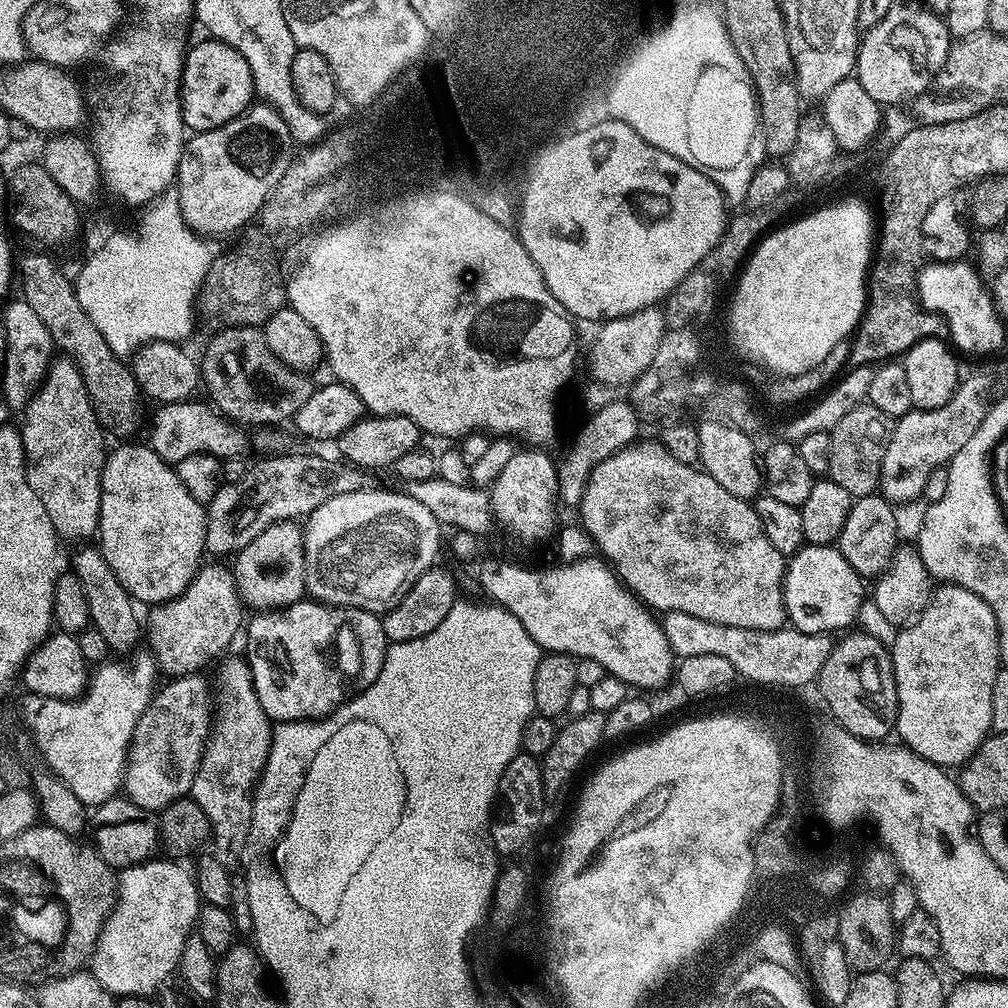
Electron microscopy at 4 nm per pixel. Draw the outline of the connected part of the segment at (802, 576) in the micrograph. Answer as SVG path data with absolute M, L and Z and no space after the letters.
M808 544L800 548L787 561L784 574L784 606L791 627L799 632L825 634L839 633L839 628L851 629L864 600L864 584L865 581L851 568L838 547Z

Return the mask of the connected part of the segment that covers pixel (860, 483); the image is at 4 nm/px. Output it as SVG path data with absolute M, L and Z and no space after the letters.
M865 402L854 410L850 410L850 414L842 418L842 422L832 427L830 466L827 475L854 498L867 496L877 491L877 477L880 474L890 437L888 424L890 424L888 415L876 409L871 403Z

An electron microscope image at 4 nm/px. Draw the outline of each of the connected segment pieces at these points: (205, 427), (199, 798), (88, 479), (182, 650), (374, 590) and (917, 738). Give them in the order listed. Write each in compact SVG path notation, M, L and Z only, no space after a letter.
M195 399L180 400L176 404L160 404L156 417L152 420L152 440L150 447L162 459L175 465L182 462L182 458L190 458L190 454L205 452L217 456L221 462L228 462L244 451L249 451L250 442L228 420L219 416L221 413L215 407L207 408L204 404L196 404Z
M247 659L228 661L220 684L224 687L224 717L221 720L219 717L214 737L204 751L190 796L202 806L210 822L210 844L216 847L216 860L232 870L244 859L244 847L252 825L252 797L268 761L274 724L268 719L266 710L262 710L262 702L258 702Z
M64 354L53 359L52 365L44 376L40 389L30 397L22 409L24 424L19 425L22 446L24 447L24 469L28 484L42 498L50 522L54 522L57 537L84 542L87 536L95 537L100 527L100 479L106 459L104 438L106 432L100 427L96 417L96 408L77 361Z
M212 562L212 565L201 567L196 573L190 586L180 596L168 600L165 604L157 604L146 616L146 626L150 628L150 640L152 648L160 662L161 668L169 672L169 677L191 676L204 670L215 656L220 656L232 644L236 635L241 635L246 624L246 604L241 599L240 589L236 585L236 577L231 567L223 568L223 563Z
M369 488L359 492L337 492L329 495L328 500L322 502L322 506L318 506L318 510L314 510L306 517L306 529L304 531L306 592L311 599L322 604L334 604L342 608L361 608L367 612L383 614L390 611L394 606L398 606L398 602L402 602L402 598L406 598L410 586L414 586L414 582L418 582L418 578L422 578L422 574L437 563L436 555L440 552L442 525L434 518L434 514L430 514L430 510L426 510L426 506L422 506L422 502L414 502L414 498L410 498L402 490L396 490L396 492L383 492L380 488L372 488L369 492L368 490Z
M941 583L933 591L931 600L928 605L911 623L901 627L896 636L896 641L891 642L890 651L892 656L893 674L897 684L897 718L895 731L900 731L903 747L918 753L922 758L926 758L931 764L949 766L963 766L967 764L969 758L980 749L983 740L987 740L992 732L992 723L990 722L990 690L994 686L994 678L998 678L1002 661L1000 658L1000 626L996 621L996 612L992 607L983 600L978 594L966 590L961 584Z

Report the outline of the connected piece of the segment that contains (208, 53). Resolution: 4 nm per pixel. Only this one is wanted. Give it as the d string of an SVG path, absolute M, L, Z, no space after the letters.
M205 40L184 56L184 70L180 78L180 112L184 115L184 127L193 133L214 130L247 112L254 100L252 75L246 58L238 50L220 40Z

